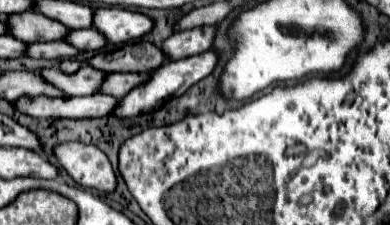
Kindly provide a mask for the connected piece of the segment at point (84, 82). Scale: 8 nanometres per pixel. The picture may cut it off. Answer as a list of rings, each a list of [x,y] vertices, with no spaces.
[[[81,66],[75,74],[65,74],[55,68],[43,68],[37,74],[67,96],[89,96],[97,92],[97,84],[101,84],[101,80],[105,78],[105,74],[89,66]]]

